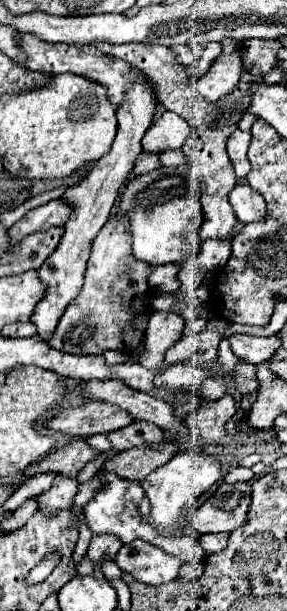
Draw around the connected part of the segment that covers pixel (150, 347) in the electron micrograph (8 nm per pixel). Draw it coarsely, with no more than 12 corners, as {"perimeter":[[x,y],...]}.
{"perimeter":[[154,311],[138,361],[164,367],[164,351],[178,341],[182,315]]}

